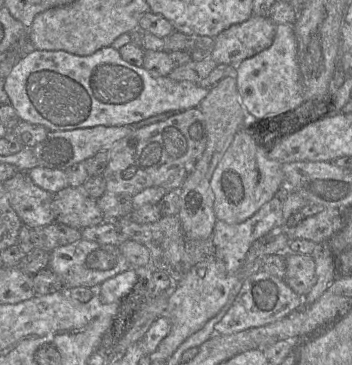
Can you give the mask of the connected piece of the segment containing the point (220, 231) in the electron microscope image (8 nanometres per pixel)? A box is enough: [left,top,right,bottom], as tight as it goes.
[211,196,286,274]

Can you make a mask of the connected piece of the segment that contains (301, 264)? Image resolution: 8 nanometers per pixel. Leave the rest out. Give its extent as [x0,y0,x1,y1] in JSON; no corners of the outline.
[283,251,315,297]

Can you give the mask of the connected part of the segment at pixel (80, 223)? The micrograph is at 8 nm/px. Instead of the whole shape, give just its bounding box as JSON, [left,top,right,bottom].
[52,186,105,230]

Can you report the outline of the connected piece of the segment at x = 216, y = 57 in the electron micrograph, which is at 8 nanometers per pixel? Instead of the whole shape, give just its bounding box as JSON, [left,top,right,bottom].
[211,15,276,67]

